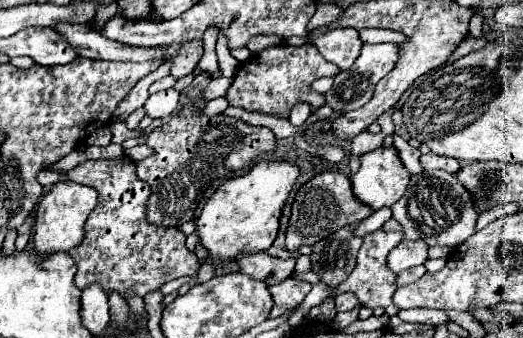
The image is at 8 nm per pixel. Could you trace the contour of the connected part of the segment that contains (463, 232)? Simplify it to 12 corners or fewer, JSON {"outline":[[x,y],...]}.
{"outline":[[444,171],[412,175],[392,207],[404,241],[456,247],[474,233],[472,197]]}

